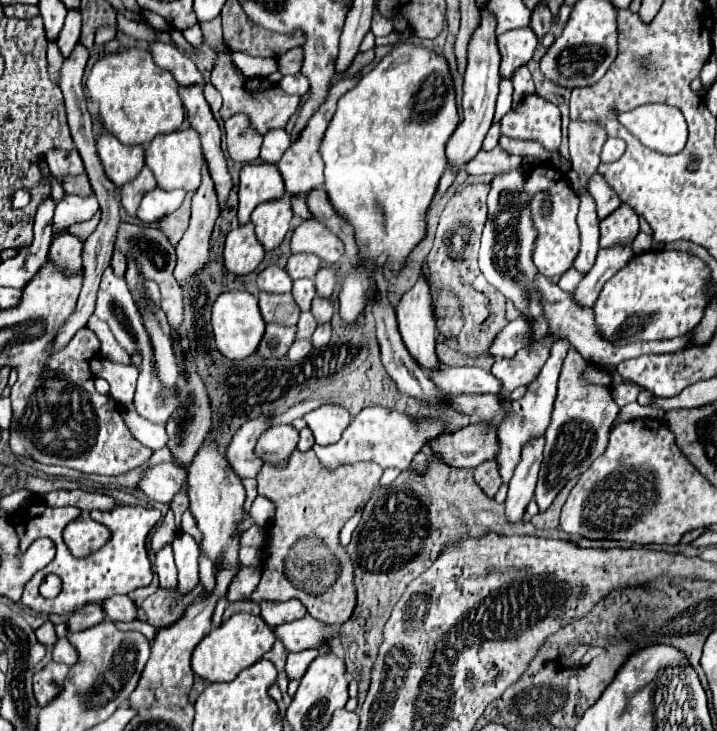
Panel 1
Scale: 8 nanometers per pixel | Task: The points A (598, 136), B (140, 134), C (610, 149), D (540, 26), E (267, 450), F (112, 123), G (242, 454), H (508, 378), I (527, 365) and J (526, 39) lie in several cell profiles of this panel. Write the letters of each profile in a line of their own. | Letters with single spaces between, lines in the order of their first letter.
A
B F
C
D
E
G
H I
J

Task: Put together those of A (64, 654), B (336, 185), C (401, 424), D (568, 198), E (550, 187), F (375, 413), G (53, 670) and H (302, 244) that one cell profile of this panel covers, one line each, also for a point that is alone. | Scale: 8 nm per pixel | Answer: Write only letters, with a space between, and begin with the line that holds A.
A
B
C F
D E
G
H

